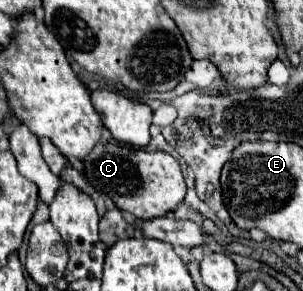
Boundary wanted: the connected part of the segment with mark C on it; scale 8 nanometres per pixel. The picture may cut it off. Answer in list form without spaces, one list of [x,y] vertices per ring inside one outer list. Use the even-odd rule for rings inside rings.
[[[95,144],[95,148],[85,156],[83,166],[85,180],[97,192],[111,198],[119,210],[129,212],[141,220],[165,216],[183,202],[187,192],[181,166],[167,152],[147,152],[141,148],[117,144]]]

